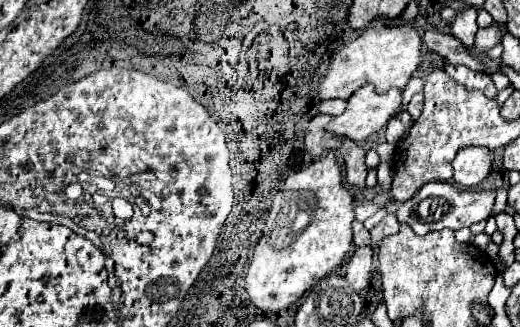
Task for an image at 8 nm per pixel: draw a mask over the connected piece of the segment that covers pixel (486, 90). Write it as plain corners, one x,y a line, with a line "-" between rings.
443,58
443,62
445,62
445,72
447,72
451,78
455,78
457,82
461,82
465,88
481,90
487,98
495,98
495,96
497,96
497,90
495,90
495,86
493,86
491,76
487,76
487,74
483,74
483,72
475,72
475,70
467,68
467,66
455,66
455,64
447,62
445,58

